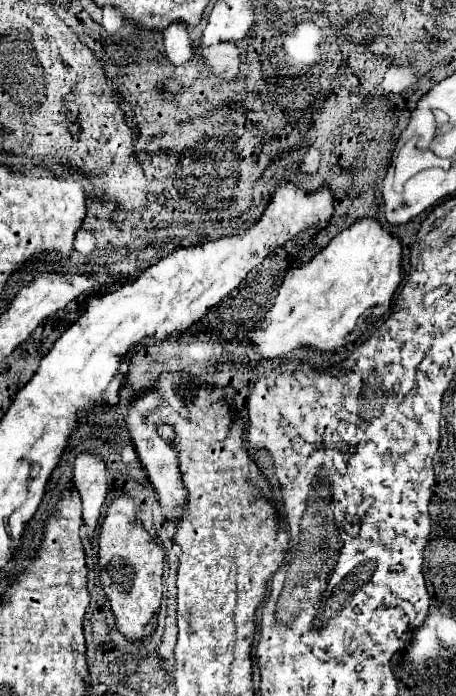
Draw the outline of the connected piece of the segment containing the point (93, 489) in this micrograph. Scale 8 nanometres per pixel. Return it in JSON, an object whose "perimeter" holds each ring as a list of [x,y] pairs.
{"perimeter":[[[82,451],[74,461],[74,483],[82,497],[84,523],[88,527],[88,537],[94,533],[96,523],[102,513],[102,505],[108,493],[106,463],[98,453]]]}

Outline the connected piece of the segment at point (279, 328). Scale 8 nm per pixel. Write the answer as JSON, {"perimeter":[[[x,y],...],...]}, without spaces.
{"perimeter":[[[356,219],[310,261],[300,263],[300,267],[294,265],[286,271],[284,283],[278,289],[272,309],[262,317],[262,321],[258,321],[258,325],[252,329],[252,333],[248,333],[248,337],[256,345],[256,351],[268,359],[286,359],[296,347],[334,351],[346,343],[346,337],[356,329],[360,317],[368,315],[368,321],[376,321],[390,309],[392,295],[400,285],[402,277],[404,271],[400,237],[386,231],[378,219]]]}

